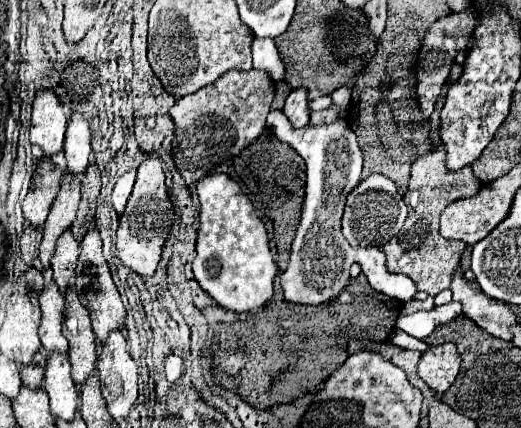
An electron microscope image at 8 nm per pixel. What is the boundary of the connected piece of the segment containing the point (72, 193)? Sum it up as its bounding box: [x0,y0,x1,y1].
[39,175,81,269]

